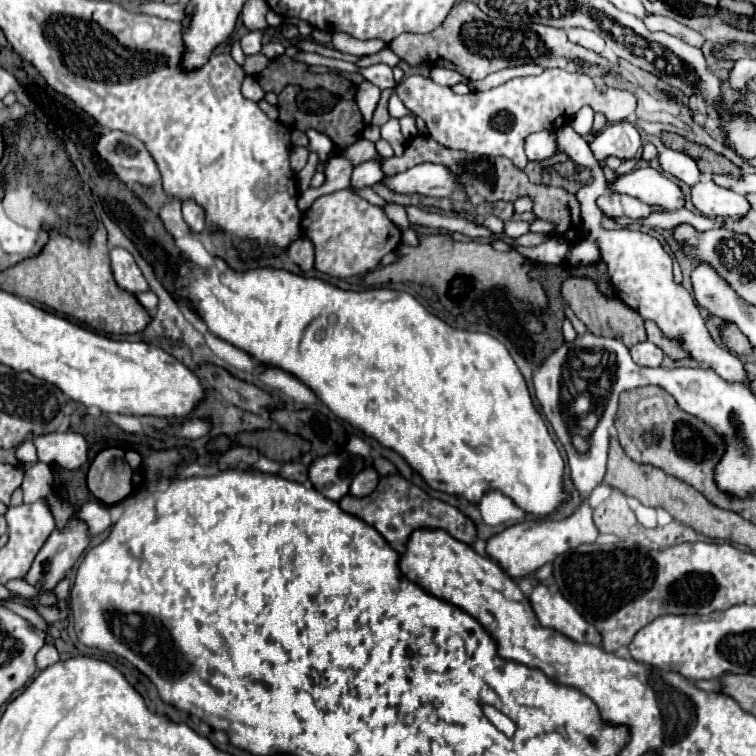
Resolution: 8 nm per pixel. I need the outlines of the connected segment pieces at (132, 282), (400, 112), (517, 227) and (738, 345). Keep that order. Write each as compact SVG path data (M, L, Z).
M113 248L111 250L111 268L113 268L115 282L123 290L133 292L133 294L149 290L149 284L147 284L145 276L141 274L135 258L127 250L123 250L123 248Z
M393 92L389 98L389 114L393 118L403 118L403 116L411 116L411 110L401 102L401 98Z
M507 221L505 222L505 234L511 236L511 238L517 238L517 236L523 236L530 231L530 224L526 221Z
M725 320L719 330L721 330L721 340L729 350L733 350L737 354L753 354L753 346L749 344L747 336L733 322Z

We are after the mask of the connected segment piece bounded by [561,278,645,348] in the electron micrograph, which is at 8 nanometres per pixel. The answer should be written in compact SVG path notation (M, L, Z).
M569 278L561 286L561 294L563 294L565 302L571 306L571 310L575 312L575 316L587 326L587 330L591 334L617 338L627 348L631 348L631 346L635 346L635 344L645 340L645 328L643 328L641 316L633 308L627 308L627 304L623 304L619 298L609 300L609 298L601 296L597 286L595 286L595 282L587 280L587 278Z

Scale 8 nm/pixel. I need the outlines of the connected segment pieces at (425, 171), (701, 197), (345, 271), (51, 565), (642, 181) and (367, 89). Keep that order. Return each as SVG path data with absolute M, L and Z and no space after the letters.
M417 164L401 174L385 176L381 184L397 194L423 196L451 196L461 190L455 176L451 176L451 172L439 164Z
M701 180L693 184L691 200L693 206L705 216L727 216L731 220L739 220L749 210L749 202L745 196L721 188L713 180Z
M349 188L317 198L315 204L303 214L301 234L315 246L315 268L335 278L349 278L375 270L379 260L393 252L401 242L401 232L387 218L387 214Z
M79 518L69 520L63 528L55 528L35 556L25 580L39 588L55 588L55 584L79 560L89 542L89 526Z
M637 168L613 182L613 190L635 196L647 204L659 204L665 210L683 208L683 192L675 182L653 168Z
M363 82L363 84L359 84L359 88L357 88L357 98L355 98L355 102L357 102L357 106L359 106L361 114L363 114L363 124L365 124L365 126L371 124L371 116L373 116L373 112L375 112L377 102L379 102L379 94L381 94L381 90L379 90L377 86L373 86L371 82Z

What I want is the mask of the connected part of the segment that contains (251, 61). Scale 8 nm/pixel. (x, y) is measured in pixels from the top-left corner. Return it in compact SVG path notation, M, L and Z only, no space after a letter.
M253 54L253 56L247 56L247 60L243 64L243 70L251 76L257 76L267 64L269 64L269 58L265 54Z

